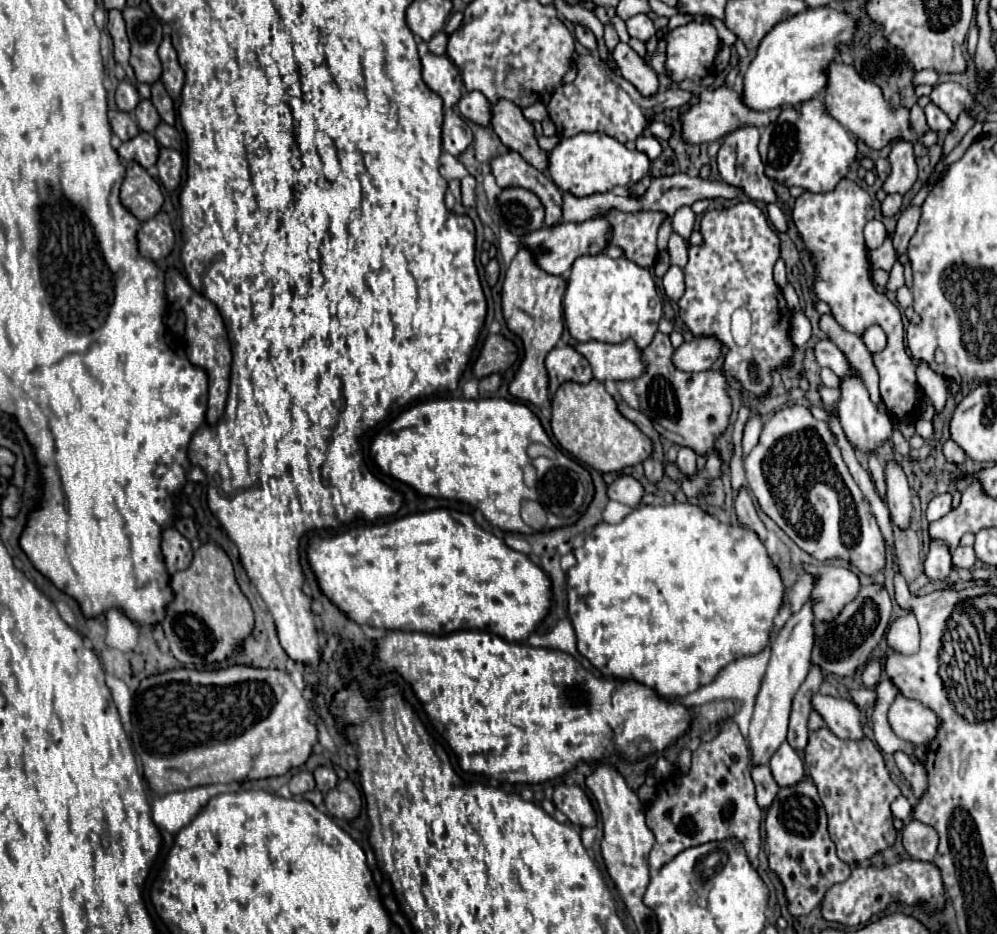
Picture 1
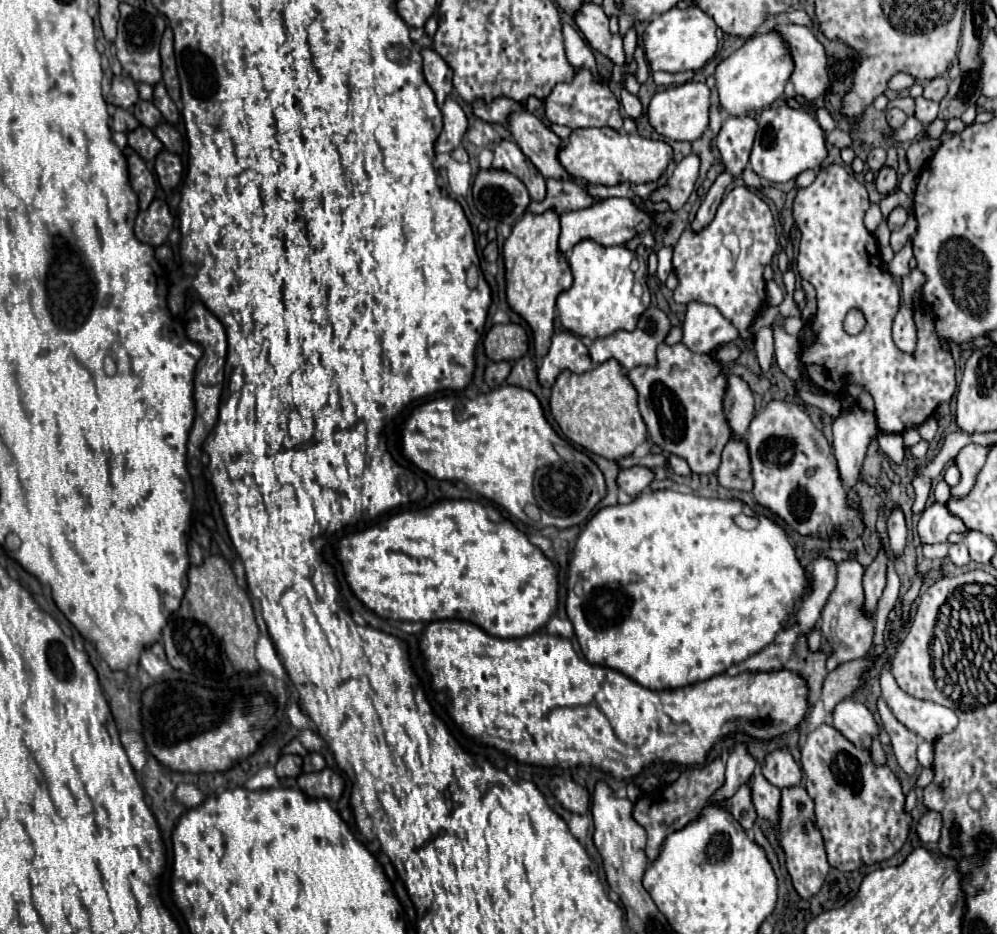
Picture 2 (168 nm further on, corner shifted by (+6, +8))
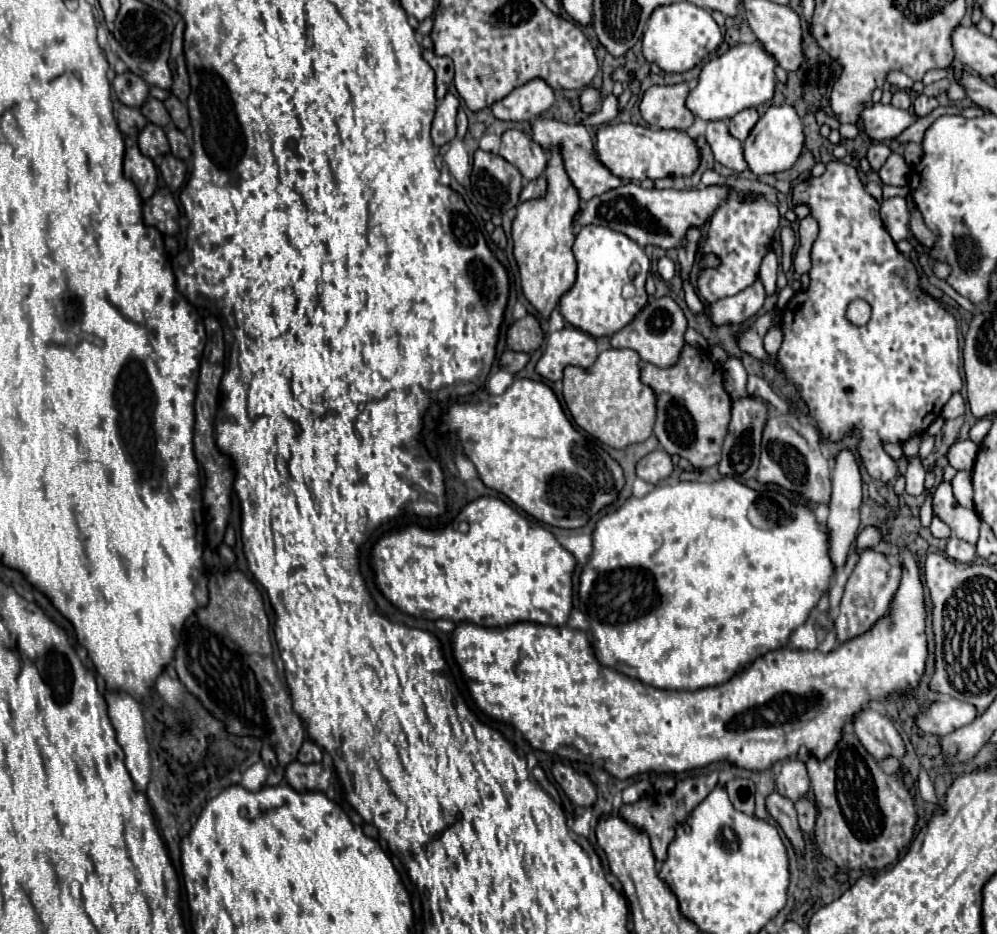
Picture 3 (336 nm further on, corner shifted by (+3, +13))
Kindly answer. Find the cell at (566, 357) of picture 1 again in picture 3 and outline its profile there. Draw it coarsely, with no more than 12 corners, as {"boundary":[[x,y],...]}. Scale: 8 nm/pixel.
{"boundary":[[576,327],[548,337],[536,373],[558,381],[566,365],[590,367],[596,339]]}

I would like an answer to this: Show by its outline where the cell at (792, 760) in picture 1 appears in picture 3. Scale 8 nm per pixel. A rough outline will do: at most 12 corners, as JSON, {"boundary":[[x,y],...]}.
{"boundary":[[798,757],[782,761],[776,791],[792,801],[804,797],[810,779]]}

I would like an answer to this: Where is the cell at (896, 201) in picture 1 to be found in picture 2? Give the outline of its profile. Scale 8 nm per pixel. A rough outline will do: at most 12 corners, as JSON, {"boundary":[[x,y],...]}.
{"boundary":[[883,166],[875,178],[879,194],[897,188],[897,172]]}

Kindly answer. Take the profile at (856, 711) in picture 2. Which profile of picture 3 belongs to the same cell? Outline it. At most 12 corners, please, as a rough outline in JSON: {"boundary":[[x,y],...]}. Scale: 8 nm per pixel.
{"boundary":[[866,705],[852,729],[878,761],[904,755],[892,721]]}

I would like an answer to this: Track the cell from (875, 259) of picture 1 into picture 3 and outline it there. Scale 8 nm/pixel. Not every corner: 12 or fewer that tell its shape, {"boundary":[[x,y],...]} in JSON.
{"boundary":[[912,209],[910,233],[924,247],[934,245],[934,233],[924,225],[918,209]]}

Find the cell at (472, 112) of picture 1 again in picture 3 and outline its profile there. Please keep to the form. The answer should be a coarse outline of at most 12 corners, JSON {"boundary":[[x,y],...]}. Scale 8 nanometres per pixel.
{"boundary":[[542,79],[514,89],[490,111],[502,121],[532,121],[554,103]]}

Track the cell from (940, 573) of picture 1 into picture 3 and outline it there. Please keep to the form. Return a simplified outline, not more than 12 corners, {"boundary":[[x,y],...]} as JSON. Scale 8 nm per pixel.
{"boundary":[[950,483],[934,491],[932,511],[974,545],[980,517],[954,499]]}

